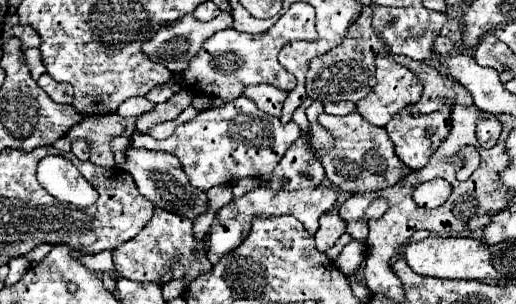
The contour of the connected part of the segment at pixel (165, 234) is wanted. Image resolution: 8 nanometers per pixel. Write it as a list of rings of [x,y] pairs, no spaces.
[[[154,208],[150,224],[146,224],[146,228],[138,232],[138,236],[134,236],[132,240],[120,244],[112,254],[114,254],[114,268],[124,278],[138,282],[166,284],[174,278],[184,278],[188,286],[194,278],[212,268],[206,258],[204,242],[198,244],[192,236],[192,222],[186,220],[186,216],[166,212],[162,208]]]

